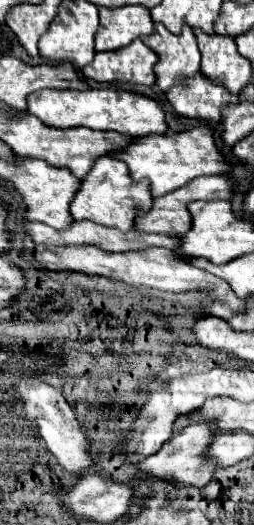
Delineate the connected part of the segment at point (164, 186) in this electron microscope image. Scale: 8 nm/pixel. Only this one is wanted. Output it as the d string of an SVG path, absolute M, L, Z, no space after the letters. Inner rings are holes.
M204 125L194 127L190 131L172 133L172 135L164 133L164 135L146 135L140 139L136 137L130 145L110 153L110 157L124 161L128 165L130 177L134 181L146 179L150 183L152 197L166 195L166 193L186 185L194 177L218 175L218 173L228 171L228 165L214 143L214 131L210 127L204 127Z

